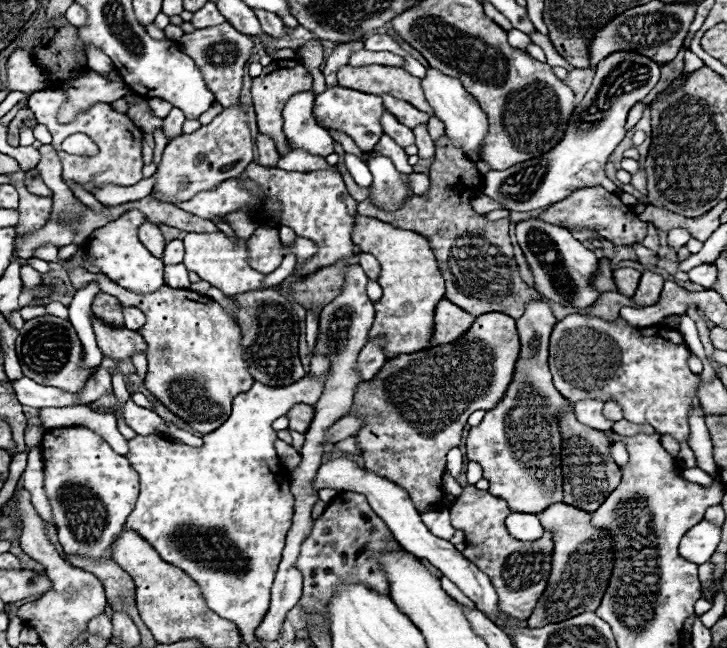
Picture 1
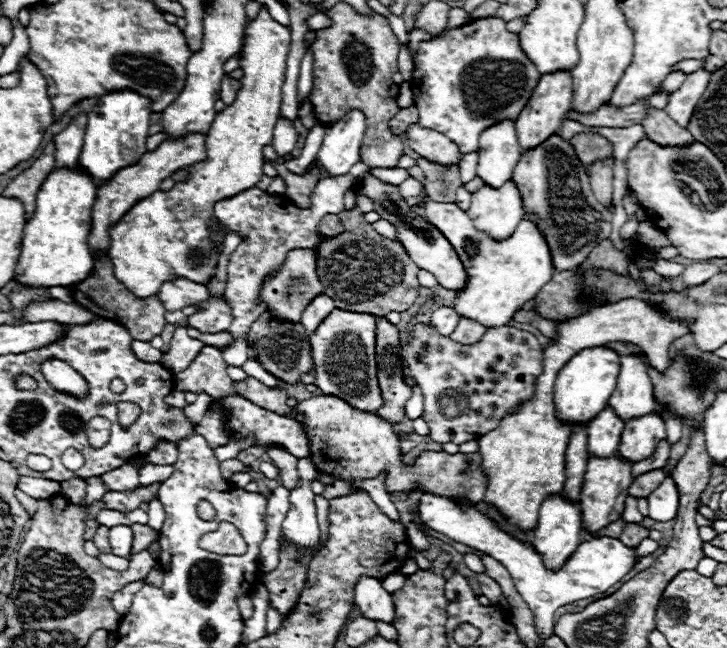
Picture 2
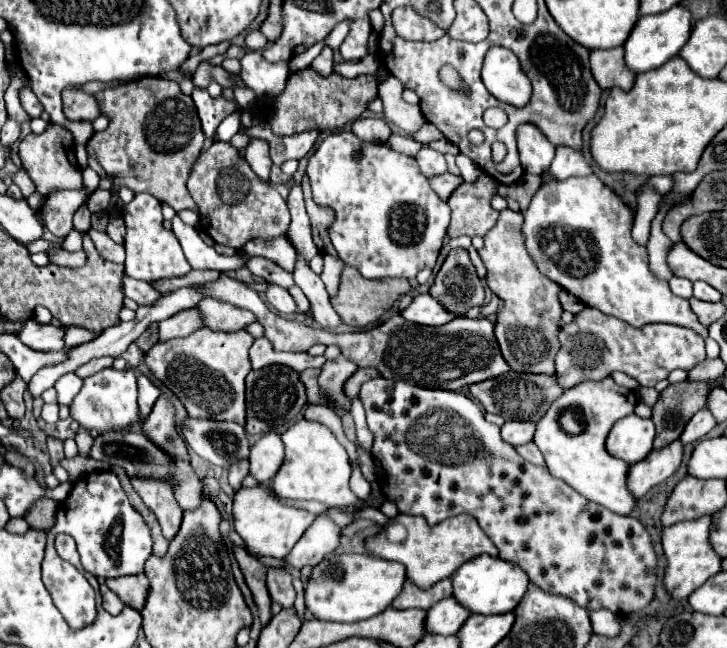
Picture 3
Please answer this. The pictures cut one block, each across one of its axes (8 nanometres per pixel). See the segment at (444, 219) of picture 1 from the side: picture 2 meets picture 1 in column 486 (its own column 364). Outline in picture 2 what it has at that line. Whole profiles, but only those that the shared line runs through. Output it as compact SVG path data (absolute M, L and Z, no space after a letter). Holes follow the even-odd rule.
M358 208L338 214L344 224L344 234L324 240L318 252L318 276L324 284L324 292L336 302L340 310L356 310L374 316L386 316L388 312L408 310L418 296L418 266L406 254L398 240L380 236L372 224L362 218Z

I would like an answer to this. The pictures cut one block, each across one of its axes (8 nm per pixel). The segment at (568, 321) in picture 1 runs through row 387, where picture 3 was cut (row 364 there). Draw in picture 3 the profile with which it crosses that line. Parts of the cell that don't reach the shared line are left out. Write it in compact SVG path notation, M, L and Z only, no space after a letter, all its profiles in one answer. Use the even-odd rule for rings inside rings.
M584 308L570 324L564 324L558 332L560 350L556 354L556 380L560 388L568 390L584 380L604 380L612 372L624 372L638 380L640 386L654 386L658 380L668 378L676 368L692 370L706 358L704 340L690 328L674 324L646 324L632 328L624 320L604 316L596 308Z

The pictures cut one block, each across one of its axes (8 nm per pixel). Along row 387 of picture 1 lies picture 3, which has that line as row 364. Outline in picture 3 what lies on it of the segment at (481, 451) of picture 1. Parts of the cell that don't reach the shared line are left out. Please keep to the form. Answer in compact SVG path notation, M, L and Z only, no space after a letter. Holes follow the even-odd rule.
M510 208L502 210L496 226L484 236L484 248L478 254L488 268L486 284L504 300L496 320L496 338L504 360L516 372L552 376L554 356L560 348L556 334L562 316L562 306L558 302L558 292L562 288L536 270L520 236L522 222L522 212L514 212Z

